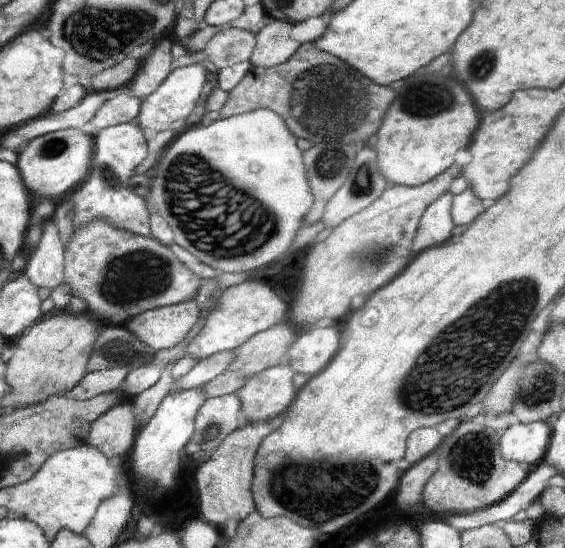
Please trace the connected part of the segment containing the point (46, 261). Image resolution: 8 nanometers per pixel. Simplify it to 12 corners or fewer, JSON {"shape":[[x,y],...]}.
{"shape":[[53,217],[24,274],[39,288],[66,281],[67,248]]}

